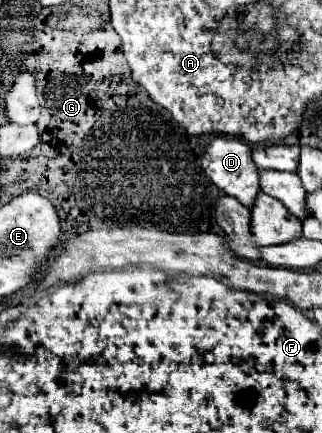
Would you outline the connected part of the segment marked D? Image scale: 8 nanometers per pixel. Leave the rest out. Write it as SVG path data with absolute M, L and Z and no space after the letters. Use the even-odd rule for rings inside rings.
M216 137L204 151L202 167L218 189L236 197L248 209L254 205L256 195L260 191L260 173L258 173L258 167L254 165L254 161L252 161L252 149L246 143L242 143L240 139Z

